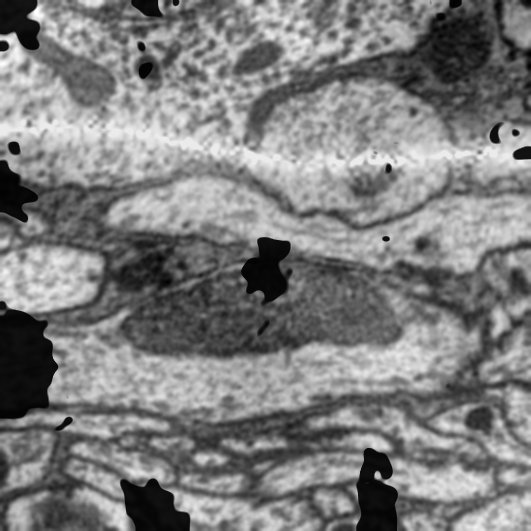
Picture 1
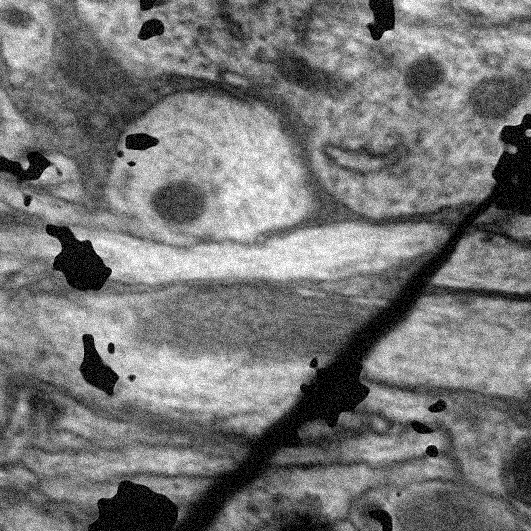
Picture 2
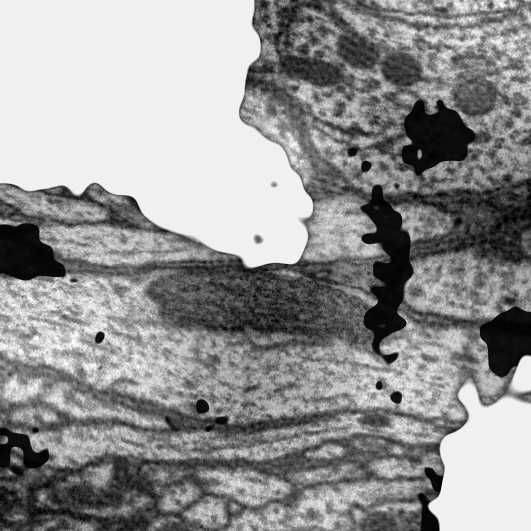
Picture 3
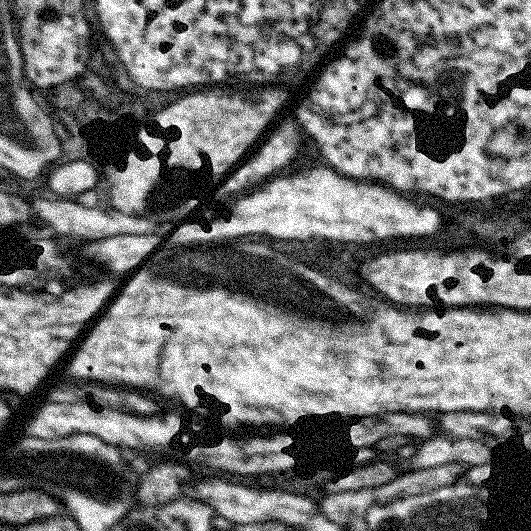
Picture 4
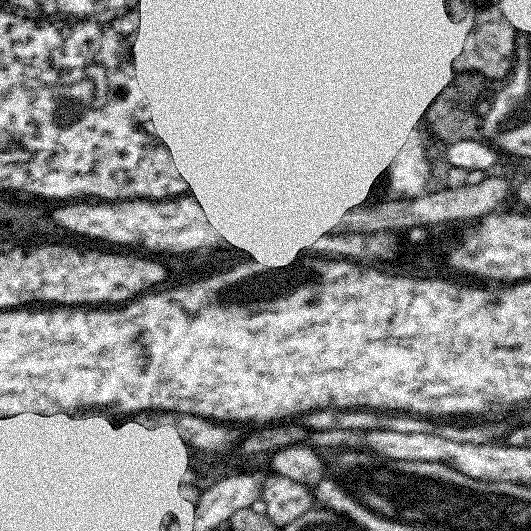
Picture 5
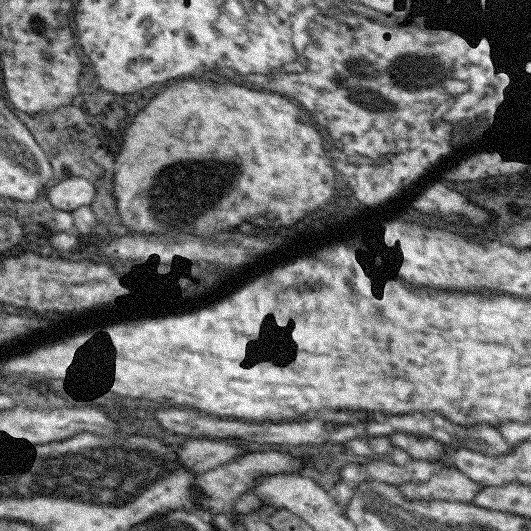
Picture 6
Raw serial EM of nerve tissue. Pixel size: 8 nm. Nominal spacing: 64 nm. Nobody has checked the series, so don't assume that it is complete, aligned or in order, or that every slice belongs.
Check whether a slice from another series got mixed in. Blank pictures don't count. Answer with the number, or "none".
none

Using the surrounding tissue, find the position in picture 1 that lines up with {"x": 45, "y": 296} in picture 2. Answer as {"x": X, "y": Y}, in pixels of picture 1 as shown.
{"x": 476, "y": 309}

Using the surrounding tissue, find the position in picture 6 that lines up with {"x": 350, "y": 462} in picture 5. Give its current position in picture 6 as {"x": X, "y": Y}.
{"x": 145, "y": 452}

